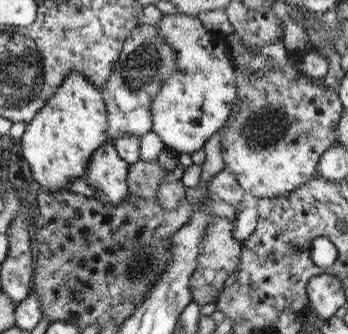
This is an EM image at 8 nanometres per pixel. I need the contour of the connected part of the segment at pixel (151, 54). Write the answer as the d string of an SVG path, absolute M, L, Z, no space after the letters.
M148 24L135 28L121 51L121 57L114 64L109 82L102 88L110 118L107 135L110 138L123 134L141 137L152 131L154 118L151 102L165 83L166 77L176 69L176 54L158 28Z

